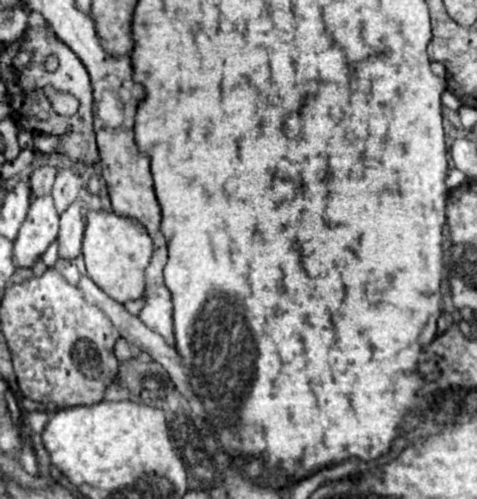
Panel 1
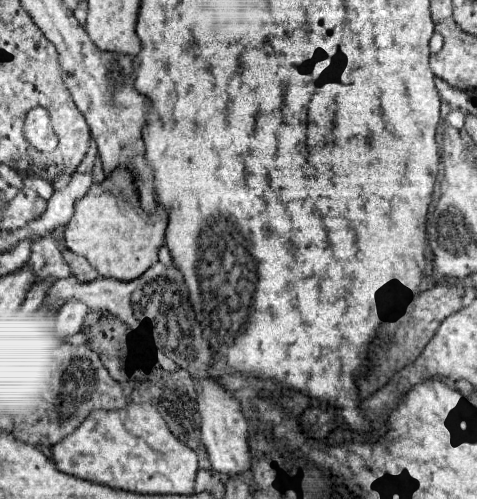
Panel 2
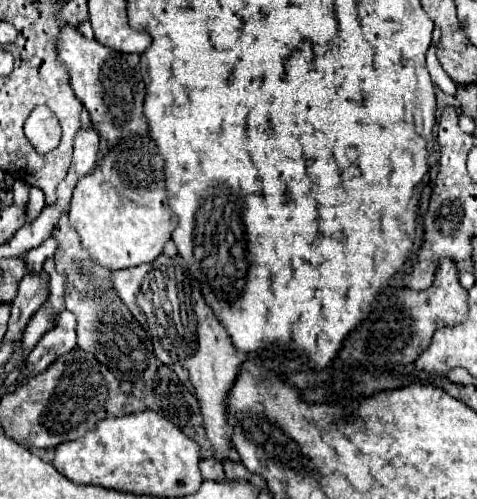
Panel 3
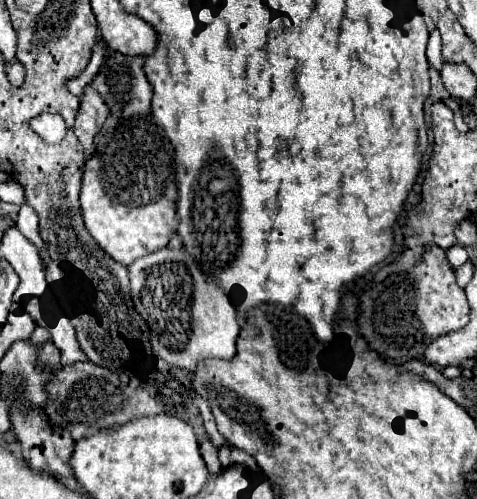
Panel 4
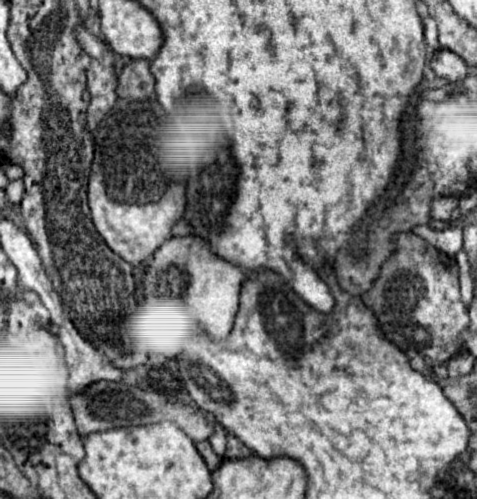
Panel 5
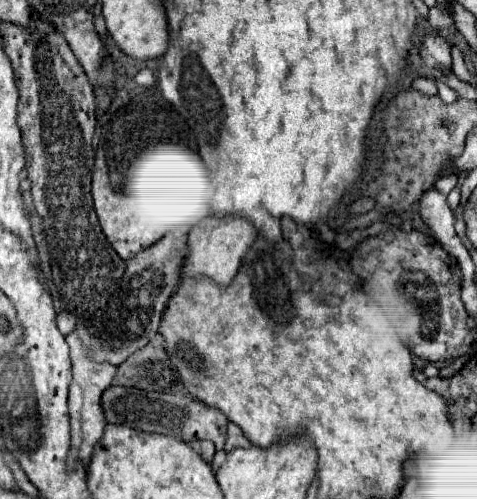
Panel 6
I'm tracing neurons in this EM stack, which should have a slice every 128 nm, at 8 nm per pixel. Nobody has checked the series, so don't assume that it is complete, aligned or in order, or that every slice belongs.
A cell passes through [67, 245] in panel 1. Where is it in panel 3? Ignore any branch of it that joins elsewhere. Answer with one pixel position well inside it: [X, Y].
[62, 339]

